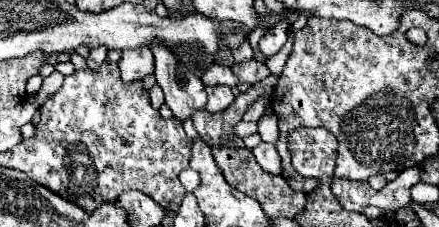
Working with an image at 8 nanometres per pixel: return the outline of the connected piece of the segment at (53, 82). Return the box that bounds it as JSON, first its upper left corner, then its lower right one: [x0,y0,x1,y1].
[32,72,64,106]

